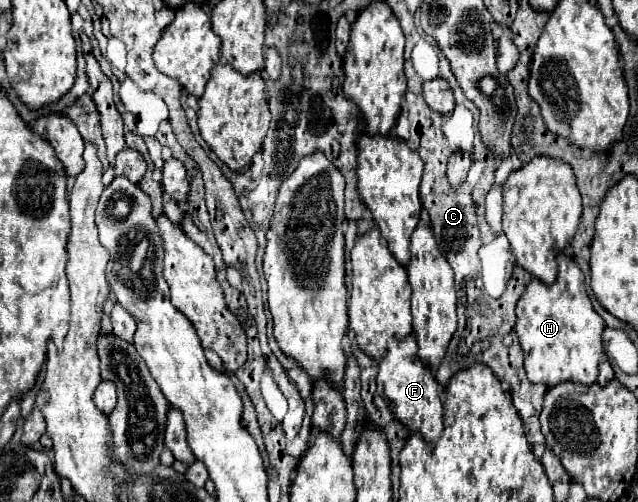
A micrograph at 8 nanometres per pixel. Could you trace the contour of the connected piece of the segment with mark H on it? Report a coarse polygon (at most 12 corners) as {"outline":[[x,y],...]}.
{"outline":[[577,262],[517,302],[527,378],[593,384],[603,318]]}

